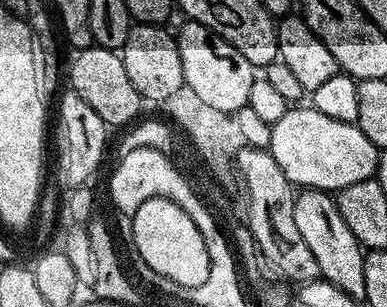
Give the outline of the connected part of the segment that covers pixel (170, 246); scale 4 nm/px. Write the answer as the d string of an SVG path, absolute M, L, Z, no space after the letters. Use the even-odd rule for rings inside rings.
M150 198L135 205L130 216L130 227L136 253L143 258L146 266L150 266L150 270L162 274L169 285L177 284L177 289L183 290L197 288L206 282L210 274L206 242L202 242L198 226L194 226L190 214L186 214L182 206L166 198Z

